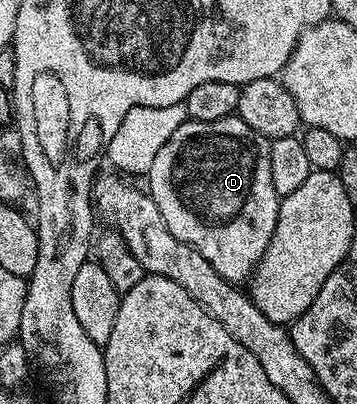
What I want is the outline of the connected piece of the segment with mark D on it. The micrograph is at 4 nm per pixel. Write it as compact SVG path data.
M238 116L208 122L188 120L169 136L169 140L165 140L145 176L146 189L157 204L169 232L201 252L217 276L234 284L243 284L250 279L251 271L277 228L281 195L273 188L273 176L269 173L270 151L268 139L253 132L253 128Z

